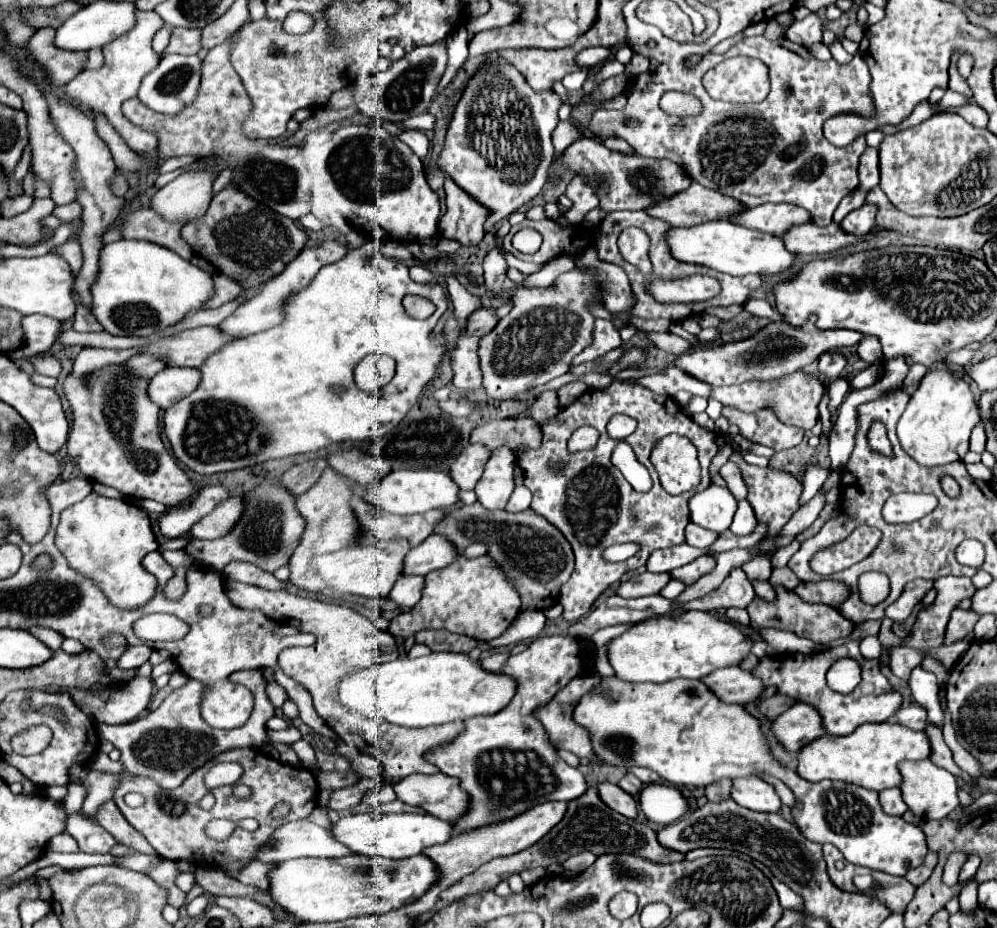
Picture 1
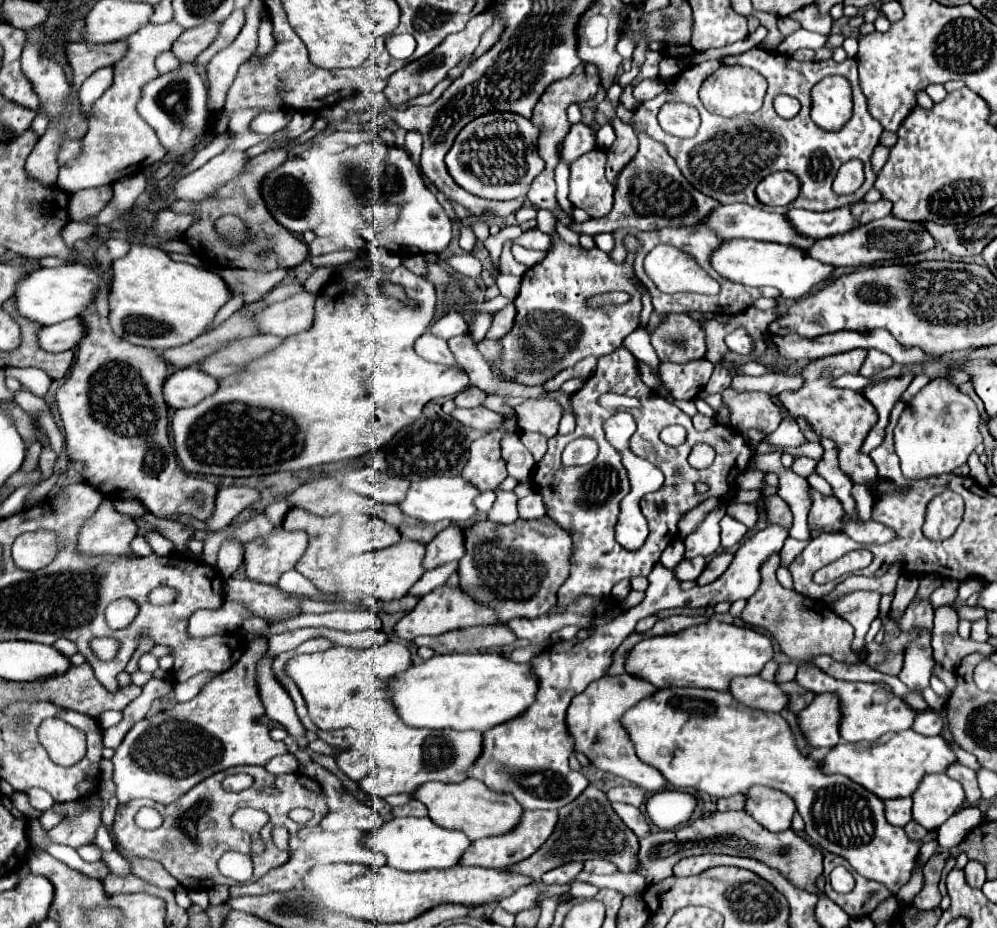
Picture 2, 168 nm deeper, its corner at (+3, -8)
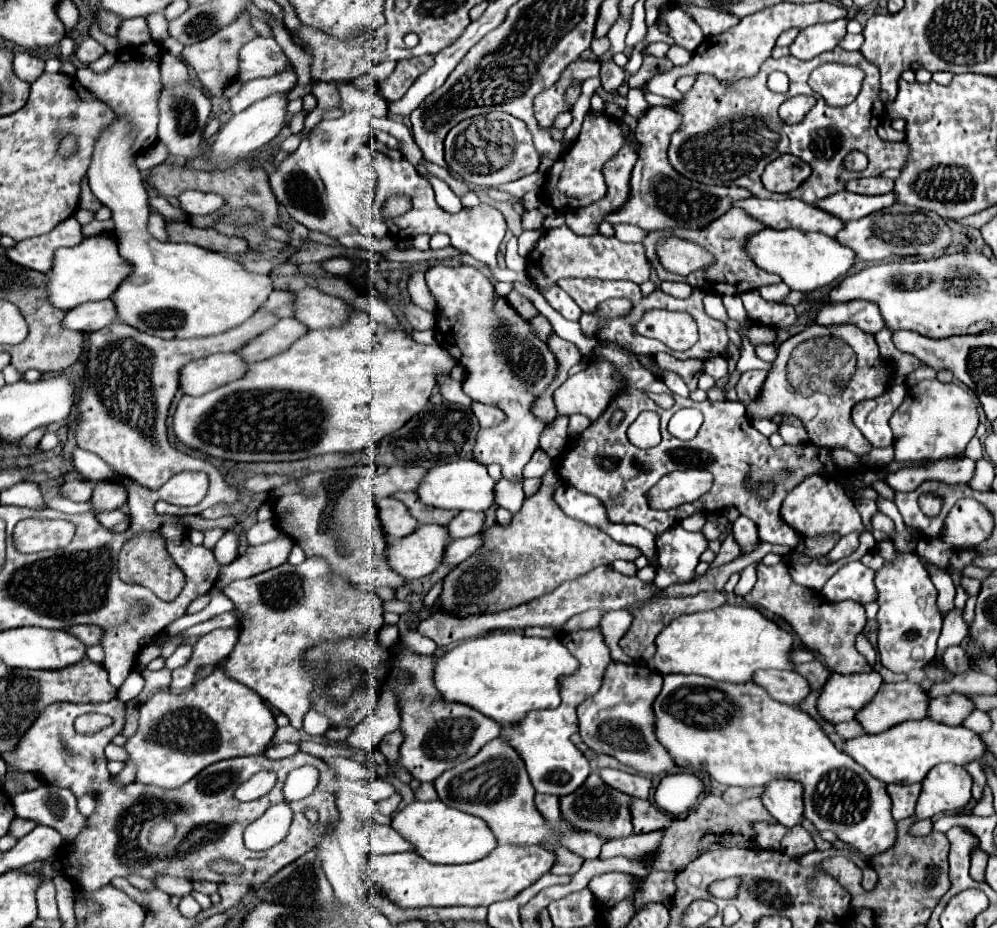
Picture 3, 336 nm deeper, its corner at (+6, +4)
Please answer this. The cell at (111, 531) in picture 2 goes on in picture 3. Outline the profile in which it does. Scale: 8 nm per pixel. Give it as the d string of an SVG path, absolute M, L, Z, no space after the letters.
M101 482L91 498L91 504L95 508L95 512L111 512L117 510L125 504L127 500L127 492L123 490L121 484L117 482Z

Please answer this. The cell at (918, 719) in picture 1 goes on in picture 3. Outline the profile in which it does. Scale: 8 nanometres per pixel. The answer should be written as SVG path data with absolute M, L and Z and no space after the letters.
M949 694L949 696L937 696L929 702L927 718L945 722L945 724L961 724L963 718L967 718L973 710L973 702L963 694Z

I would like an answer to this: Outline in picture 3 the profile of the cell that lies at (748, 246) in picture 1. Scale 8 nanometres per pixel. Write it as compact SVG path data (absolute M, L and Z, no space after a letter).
M765 228L749 236L745 242L745 252L761 270L781 276L781 280L797 292L811 292L815 288L827 286L833 280L847 274L847 270L855 264L853 250L841 246L835 238L825 234L805 234L799 230L773 230Z

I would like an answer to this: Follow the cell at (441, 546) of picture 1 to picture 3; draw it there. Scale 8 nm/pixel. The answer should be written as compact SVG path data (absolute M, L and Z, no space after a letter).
M459 512L451 522L449 522L449 538L451 540L459 540L459 538L467 538L467 536L475 536L483 530L483 522L485 522L485 514L483 512Z

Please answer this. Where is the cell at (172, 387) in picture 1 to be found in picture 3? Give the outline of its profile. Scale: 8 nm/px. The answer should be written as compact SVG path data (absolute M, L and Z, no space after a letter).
M233 352L193 360L179 372L179 386L185 394L201 396L221 384L241 378L245 374L245 366L247 364L243 364L243 360Z

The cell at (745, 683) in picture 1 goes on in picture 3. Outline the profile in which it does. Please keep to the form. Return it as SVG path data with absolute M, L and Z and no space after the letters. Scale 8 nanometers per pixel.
M761 670L753 674L757 686L763 686L765 692L783 704L799 704L809 694L807 680L797 672L781 672L781 670Z

